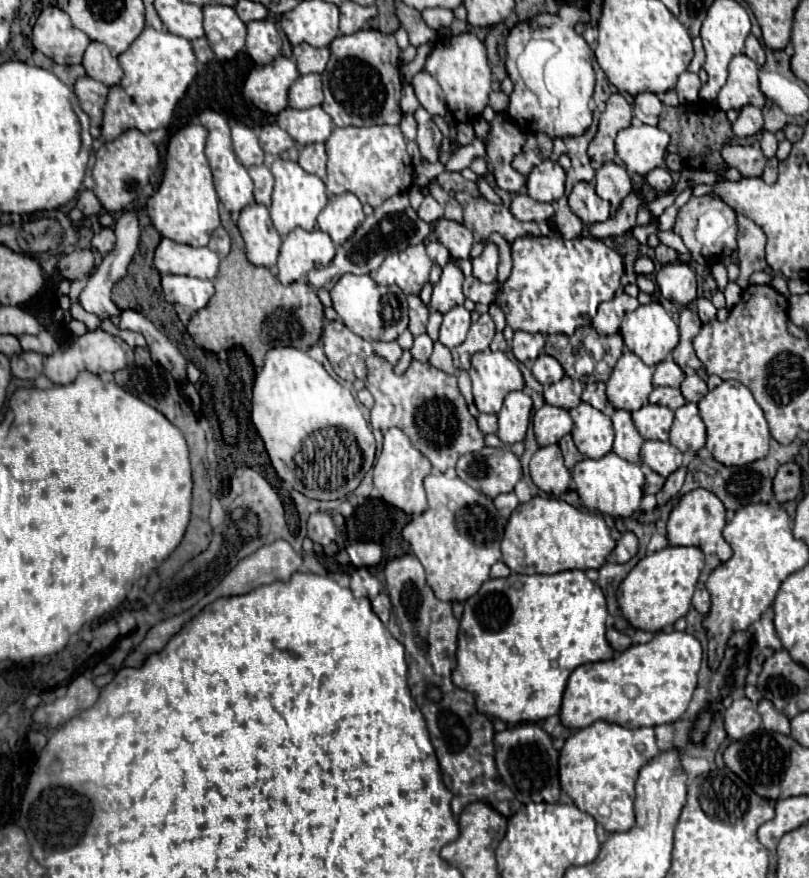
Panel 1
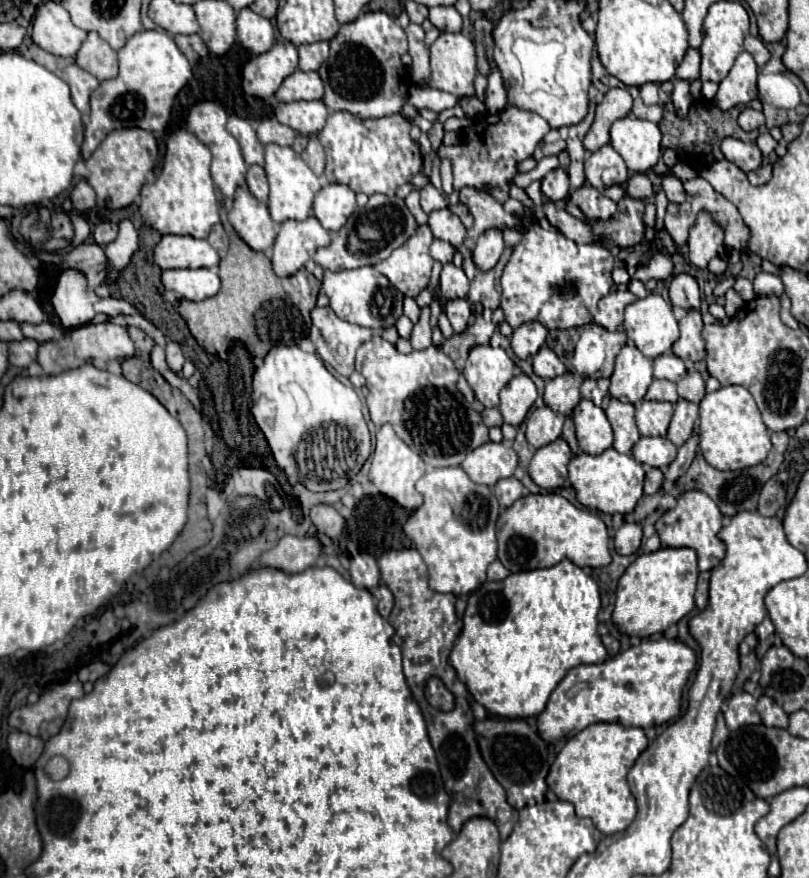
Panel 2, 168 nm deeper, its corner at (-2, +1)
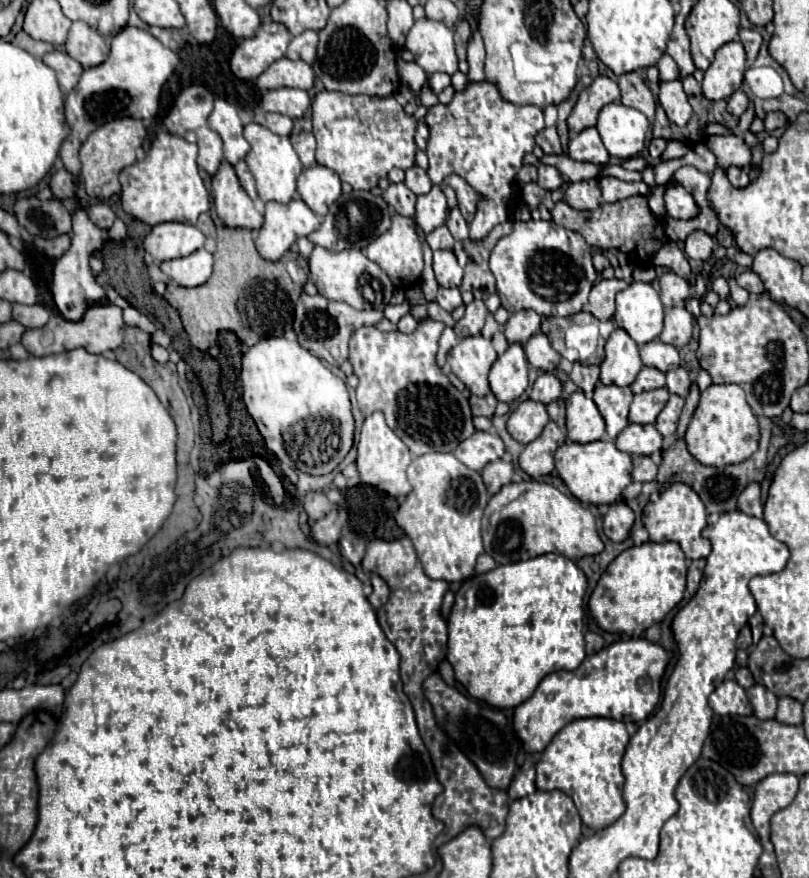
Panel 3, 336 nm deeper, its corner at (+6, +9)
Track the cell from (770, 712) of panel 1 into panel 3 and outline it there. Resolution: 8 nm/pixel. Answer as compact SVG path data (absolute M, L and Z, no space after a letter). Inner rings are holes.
M756 684L752 688L746 690L748 692L748 698L750 698L750 704L754 708L754 716L758 716L760 720L768 720L768 718L774 718L776 714L776 702L778 698L762 684Z

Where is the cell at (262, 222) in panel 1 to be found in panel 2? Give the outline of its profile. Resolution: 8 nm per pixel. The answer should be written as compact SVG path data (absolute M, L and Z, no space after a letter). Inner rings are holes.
M246 186L236 190L234 206L228 212L228 220L238 236L256 252L266 252L276 240L276 224L270 218L268 206L256 202Z

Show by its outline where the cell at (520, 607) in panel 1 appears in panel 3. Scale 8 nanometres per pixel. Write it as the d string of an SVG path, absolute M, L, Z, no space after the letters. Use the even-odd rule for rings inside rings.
M542 554L542 556L536 556L536 558L530 558L526 562L512 562L512 564L504 564L504 566L498 566L490 572L484 572L484 574L476 574L472 578L468 578L460 590L456 592L456 602L452 606L452 612L450 612L450 618L448 618L448 662L452 664L454 668L454 676L460 684L464 684L464 688L468 690L468 694L472 698L478 698L478 700L484 700L488 702L490 706L494 708L516 708L518 704L522 704L524 700L528 700L532 696L532 692L536 690L538 682L548 676L550 672L556 672L556 670L576 670L576 666L580 666L580 662L586 658L586 652L584 652L584 634L582 634L582 628L584 628L584 594L586 594L586 576L584 572L570 560L570 558L564 558L560 554Z

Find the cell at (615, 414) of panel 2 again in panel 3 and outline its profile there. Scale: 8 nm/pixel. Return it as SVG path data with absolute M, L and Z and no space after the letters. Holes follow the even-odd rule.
M598 382L594 390L594 402L606 420L606 434L610 438L616 438L628 426L628 408L632 402L632 392L628 388L620 388L614 384L606 386Z

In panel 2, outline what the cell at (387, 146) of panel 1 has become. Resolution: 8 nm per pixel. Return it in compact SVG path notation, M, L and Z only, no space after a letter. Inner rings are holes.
M334 112L326 126L318 132L318 140L326 150L326 180L332 184L346 184L354 192L394 196L414 174L422 170L422 154L418 144L410 138L410 122L402 114L384 118L360 120L348 112Z

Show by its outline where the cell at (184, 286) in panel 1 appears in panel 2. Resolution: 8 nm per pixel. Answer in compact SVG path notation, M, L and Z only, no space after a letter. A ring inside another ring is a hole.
M216 268L198 270L164 270L162 284L166 290L180 292L188 300L206 300L220 290L220 276Z

